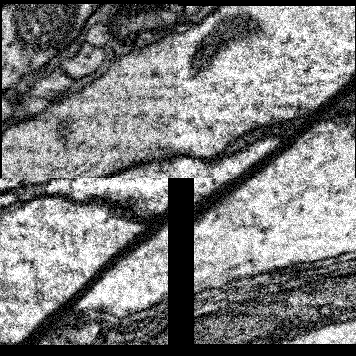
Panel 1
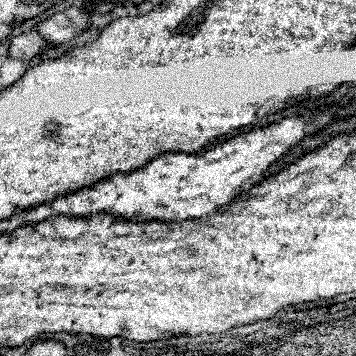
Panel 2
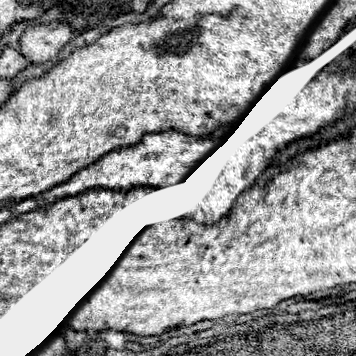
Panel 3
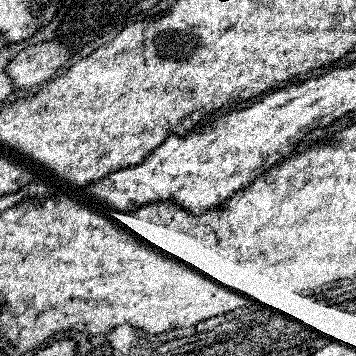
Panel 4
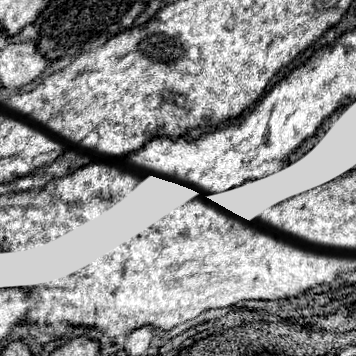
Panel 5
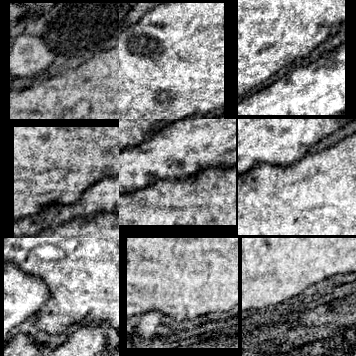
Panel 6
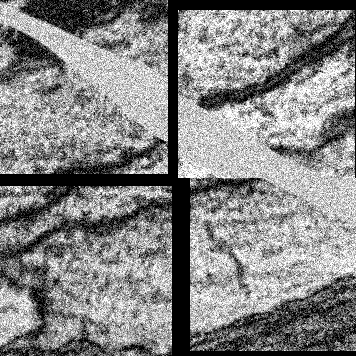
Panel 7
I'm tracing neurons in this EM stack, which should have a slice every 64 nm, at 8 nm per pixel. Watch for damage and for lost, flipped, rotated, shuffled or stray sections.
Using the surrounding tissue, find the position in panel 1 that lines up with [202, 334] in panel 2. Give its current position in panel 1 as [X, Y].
[203, 294]

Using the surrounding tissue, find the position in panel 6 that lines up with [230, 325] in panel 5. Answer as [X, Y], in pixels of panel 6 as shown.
[232, 330]

